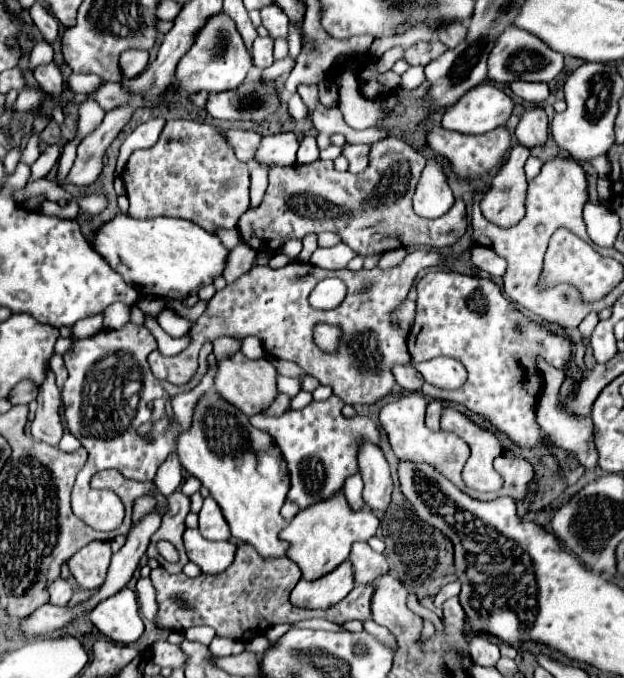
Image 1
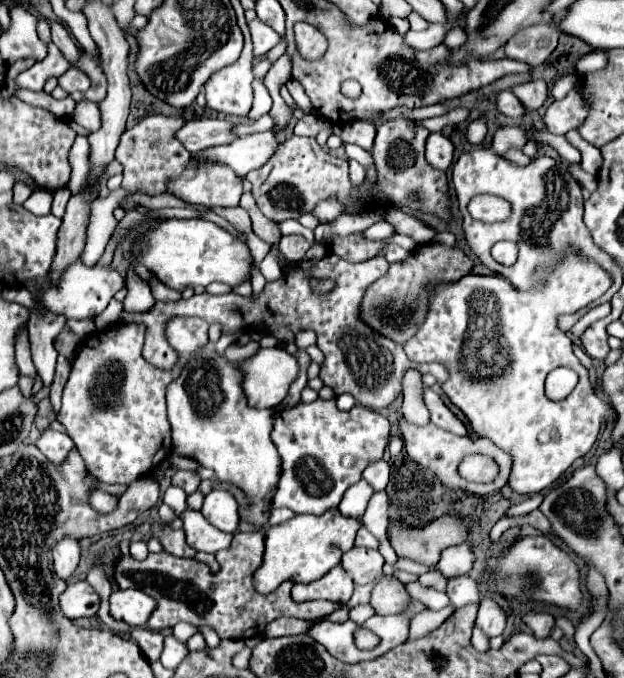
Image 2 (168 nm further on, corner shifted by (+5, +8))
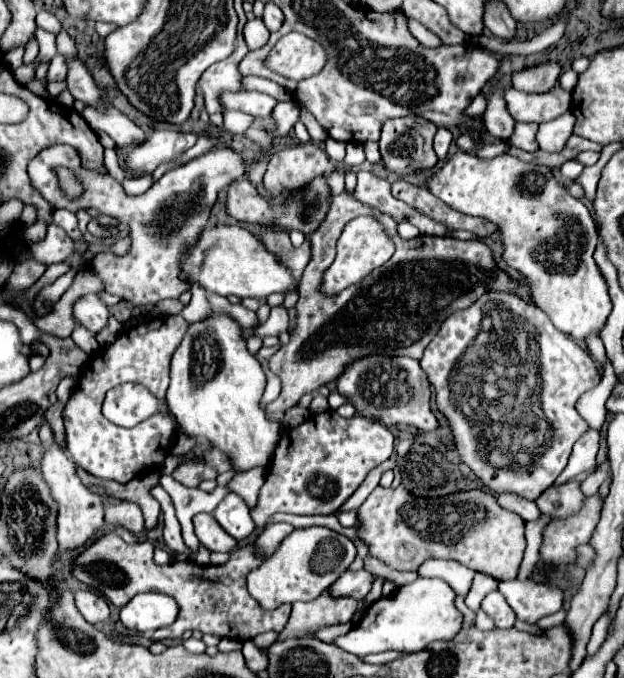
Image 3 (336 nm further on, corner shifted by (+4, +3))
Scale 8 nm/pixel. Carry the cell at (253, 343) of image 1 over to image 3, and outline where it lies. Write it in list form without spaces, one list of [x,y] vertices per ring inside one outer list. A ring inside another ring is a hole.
[[[214,313],[206,321],[192,323],[172,357],[170,379],[166,401],[184,435],[220,449],[230,459],[234,473],[270,465],[280,439],[280,421],[268,419],[260,407],[264,371],[248,353],[236,321]]]

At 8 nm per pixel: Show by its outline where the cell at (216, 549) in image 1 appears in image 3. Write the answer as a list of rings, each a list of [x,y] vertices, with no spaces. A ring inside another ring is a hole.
[[[198,513],[194,519],[194,535],[208,551],[232,551],[236,547],[236,539],[232,539],[210,513]]]

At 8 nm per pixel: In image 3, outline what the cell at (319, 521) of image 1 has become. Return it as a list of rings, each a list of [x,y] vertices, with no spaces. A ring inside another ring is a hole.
[[[328,527],[294,529],[280,543],[280,547],[256,571],[248,575],[248,591],[264,609],[276,609],[282,603],[312,601],[350,567],[354,557],[354,543]]]

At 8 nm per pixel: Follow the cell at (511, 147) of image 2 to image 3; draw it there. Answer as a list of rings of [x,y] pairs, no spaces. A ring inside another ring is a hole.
[[[494,93],[488,101],[488,107],[484,111],[484,125],[488,129],[488,133],[496,139],[506,141],[512,131],[514,131],[514,119],[510,117],[510,113],[506,111],[506,101],[502,97],[502,93]]]

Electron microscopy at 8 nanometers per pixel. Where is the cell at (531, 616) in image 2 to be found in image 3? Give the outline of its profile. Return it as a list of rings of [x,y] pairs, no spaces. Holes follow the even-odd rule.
[[[502,581],[498,591],[506,597],[508,605],[514,609],[516,617],[526,623],[536,623],[538,619],[562,609],[562,591],[558,587],[526,581]]]

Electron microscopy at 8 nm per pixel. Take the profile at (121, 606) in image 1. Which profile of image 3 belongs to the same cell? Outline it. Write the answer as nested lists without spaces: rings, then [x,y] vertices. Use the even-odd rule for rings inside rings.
[[[162,593],[136,595],[120,609],[120,621],[132,631],[156,631],[174,623],[178,615],[178,605],[172,597]]]

